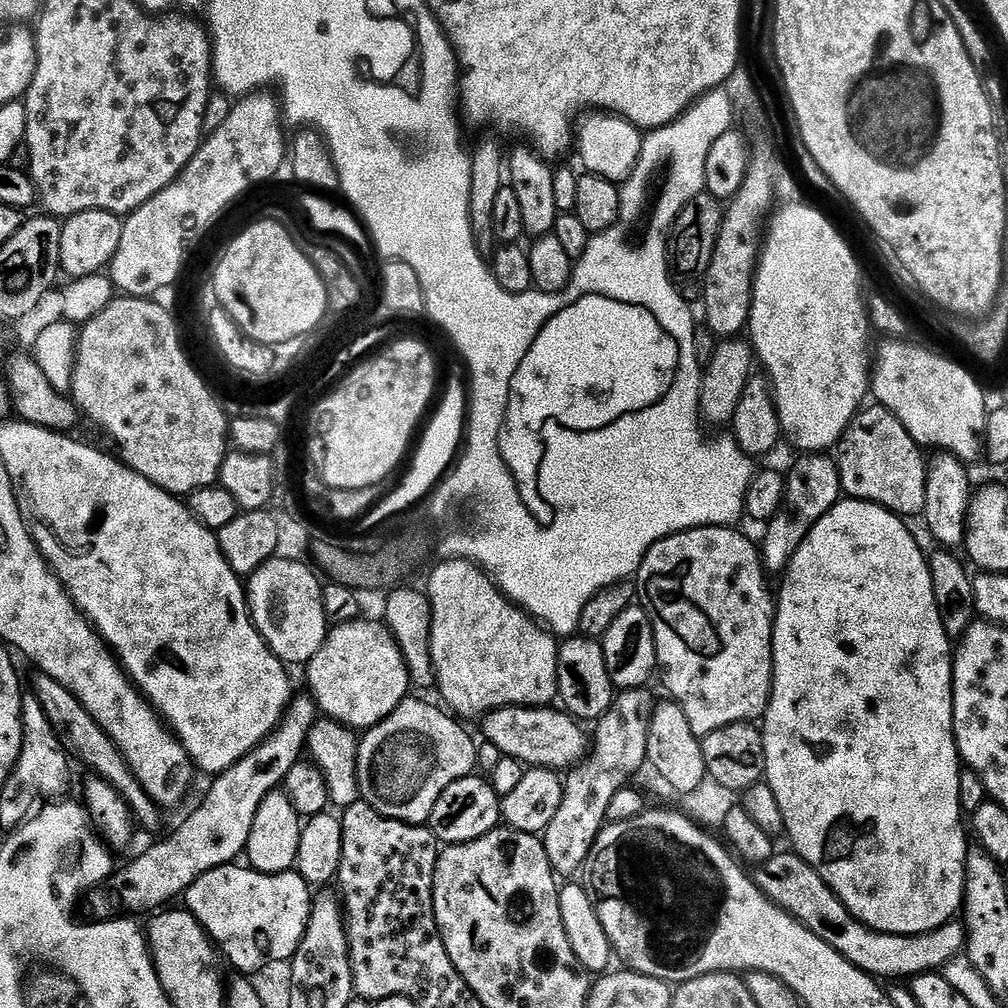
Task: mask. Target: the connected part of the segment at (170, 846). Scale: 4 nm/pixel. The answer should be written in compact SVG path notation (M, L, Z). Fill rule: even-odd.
M297 695L288 705L284 719L260 747L213 779L216 781L209 786L196 812L185 818L184 825L165 844L146 849L129 868L121 872L119 869L111 877L112 888L97 886L83 897L82 908L84 904L84 912L88 915L85 917L96 922L110 920L119 913L116 912L119 908L155 913L171 905L168 903L175 896L176 899L183 897L187 888L200 875L223 864L239 861L245 855L250 830L254 826L254 814L258 814L262 798L277 791L283 785L286 774L290 774L293 766L301 763L308 735L318 719L316 701L311 695L303 695Z

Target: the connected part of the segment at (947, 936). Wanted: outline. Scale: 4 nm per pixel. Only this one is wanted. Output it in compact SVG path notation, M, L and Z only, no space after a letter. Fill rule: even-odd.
M791 850L777 851L764 864L755 865L754 879L757 886L768 895L768 899L775 902L783 912L790 913L799 924L804 926L807 932L813 932L815 936L822 938L822 942L826 942L826 946L838 950L838 954L842 958L846 958L846 962L858 966L867 976L873 978L885 976L888 982L896 982L901 979L899 976L911 978L923 976L926 972L940 972L951 960L956 959L965 951L968 942L967 931L963 923L960 922L949 922L932 932L923 932L917 936L886 934L885 932L876 932L873 928L867 928L862 921L856 920L846 905L830 891L824 879L814 870L814 866L807 864L801 856Z

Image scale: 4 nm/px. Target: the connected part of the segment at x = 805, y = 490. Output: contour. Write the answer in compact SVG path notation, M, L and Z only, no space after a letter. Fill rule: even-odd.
M804 454L792 464L792 469L786 472L786 483L784 485L784 499L780 501L780 509L772 515L771 520L767 521L764 532L764 544L762 543L762 555L764 566L769 573L783 574L788 570L788 563L794 558L798 546L810 534L810 530L818 521L828 513L828 511L840 503L842 499L842 489L840 486L840 469L835 459L831 460L828 454Z

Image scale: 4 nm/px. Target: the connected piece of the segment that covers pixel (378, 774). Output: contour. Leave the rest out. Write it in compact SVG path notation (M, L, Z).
M404 699L381 724L367 729L359 737L356 777L360 783L363 803L371 804L376 811L391 820L424 826L431 821L434 802L442 798L442 790L446 790L446 786L454 786L454 782L462 778L473 775L476 744L455 715L449 714L443 707L435 708L424 700L412 699Z

